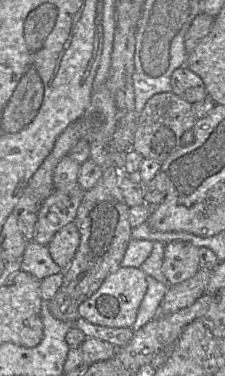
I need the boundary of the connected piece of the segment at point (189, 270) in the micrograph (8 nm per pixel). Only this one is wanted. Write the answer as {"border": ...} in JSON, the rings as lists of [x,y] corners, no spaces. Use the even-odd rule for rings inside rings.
{"border":[[[172,241],[165,245],[162,270],[168,285],[191,278],[199,269],[199,247],[186,241]]]}

